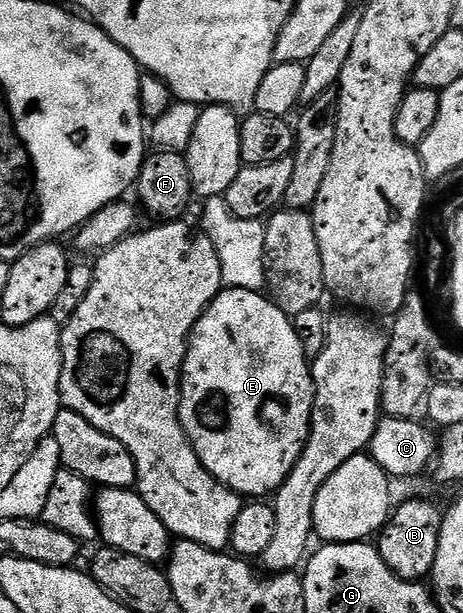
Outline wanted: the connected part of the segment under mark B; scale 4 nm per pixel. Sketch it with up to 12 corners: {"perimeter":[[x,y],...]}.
{"perimeter":[[405,501],[375,548],[399,579],[421,583],[439,555],[443,509]]}

